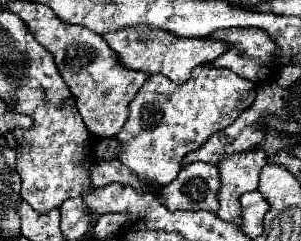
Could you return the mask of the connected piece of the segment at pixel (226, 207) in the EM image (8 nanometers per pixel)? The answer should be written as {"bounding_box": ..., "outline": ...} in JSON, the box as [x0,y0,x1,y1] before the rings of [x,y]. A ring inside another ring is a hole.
{"bounding_box":[216,151,266,225],"outline":[[[242,151],[218,163],[222,187],[218,193],[220,209],[216,215],[222,221],[234,223],[234,225],[242,223],[240,195],[246,191],[258,189],[258,175],[264,165],[266,165],[264,151]]]}

